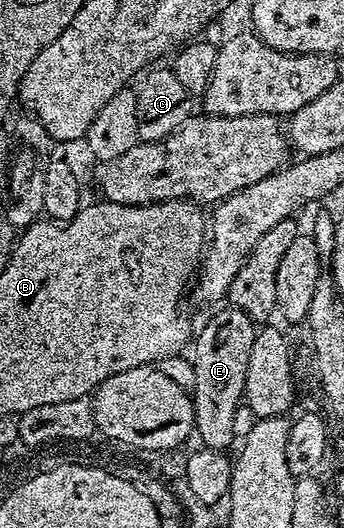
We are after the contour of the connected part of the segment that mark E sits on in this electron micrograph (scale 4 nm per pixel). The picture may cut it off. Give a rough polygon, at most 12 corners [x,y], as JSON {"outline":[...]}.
{"outline":[[219,310],[198,331],[195,429],[230,451],[257,323]]}

